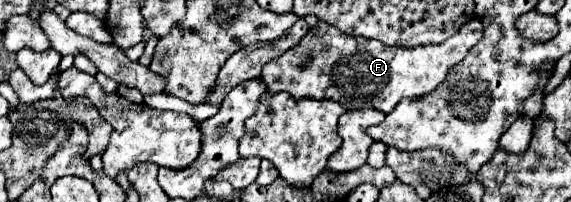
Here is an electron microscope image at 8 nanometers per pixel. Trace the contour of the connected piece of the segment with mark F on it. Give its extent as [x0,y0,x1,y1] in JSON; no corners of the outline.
[260,19,482,113]

